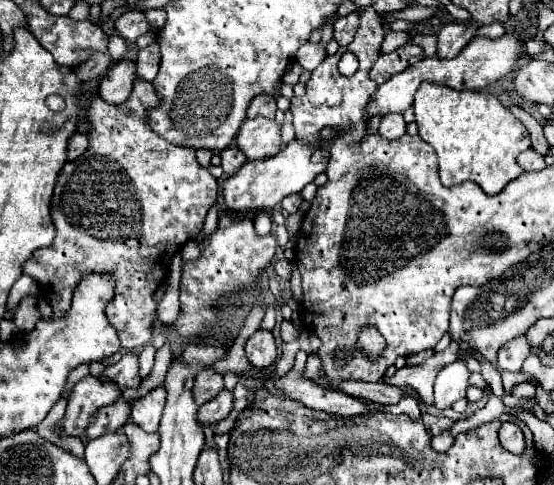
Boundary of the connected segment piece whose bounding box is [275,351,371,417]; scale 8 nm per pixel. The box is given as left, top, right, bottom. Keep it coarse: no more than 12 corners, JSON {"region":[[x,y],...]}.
{"region":[[297,351],[293,369],[275,379],[289,399],[329,415],[371,411],[351,395],[303,377],[307,353]]}

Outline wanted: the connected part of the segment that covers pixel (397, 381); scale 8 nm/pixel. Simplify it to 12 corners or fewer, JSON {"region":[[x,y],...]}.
{"region":[[451,343],[419,365],[403,367],[387,385],[411,385],[425,405],[433,405],[433,381],[439,369],[459,359]]}

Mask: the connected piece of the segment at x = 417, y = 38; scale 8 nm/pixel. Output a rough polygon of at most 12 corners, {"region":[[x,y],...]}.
{"region":[[416,34],[412,42],[423,48],[424,57],[437,51],[437,37]]}

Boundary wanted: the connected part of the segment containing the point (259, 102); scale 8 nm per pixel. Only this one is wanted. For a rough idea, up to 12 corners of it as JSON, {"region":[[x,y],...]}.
{"region":[[259,95],[251,101],[247,117],[275,119],[275,97]]}

